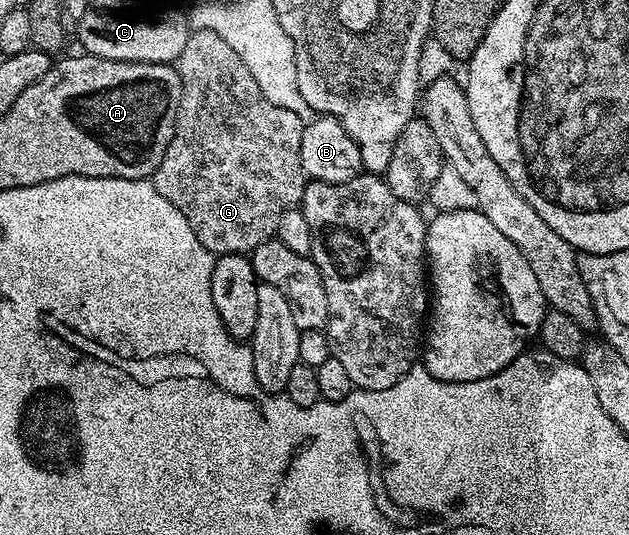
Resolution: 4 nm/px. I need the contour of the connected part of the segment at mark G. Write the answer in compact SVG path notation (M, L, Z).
M210 29L192 31L189 34L186 45L182 48L180 56L176 58L174 66L182 81L182 101L178 105L174 137L170 137L170 145L166 145L166 153L162 153L162 161L156 172L150 177L150 181L158 189L158 193L162 193L162 197L166 197L166 201L170 201L170 205L174 205L174 209L178 209L182 213L182 217L186 217L186 221L190 221L190 229L194 229L198 241L202 241L202 245L206 245L206 249L211 251L213 256L248 255L258 245L262 245L262 241L275 236L278 217L282 217L282 213L286 213L292 207L300 207L300 199L304 196L306 182L300 156L302 133L306 124L296 114L290 113L290 109L282 109L278 105L266 101L262 89L258 89L258 81L254 81L250 69L246 69L246 61L242 61L242 57L238 57L238 53L234 53L234 48L222 37L218 37L218 33L214 33Z

